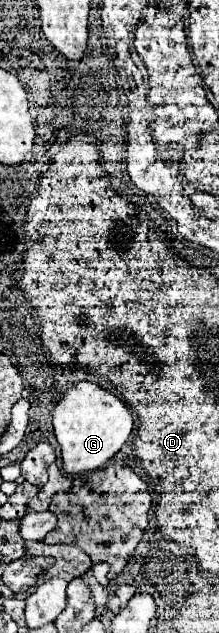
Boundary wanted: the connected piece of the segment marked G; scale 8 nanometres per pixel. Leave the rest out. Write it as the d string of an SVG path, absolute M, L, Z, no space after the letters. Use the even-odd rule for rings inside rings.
M81 381L73 385L53 411L55 439L61 447L63 471L67 475L101 469L127 441L133 429L133 417L123 401L95 383Z

